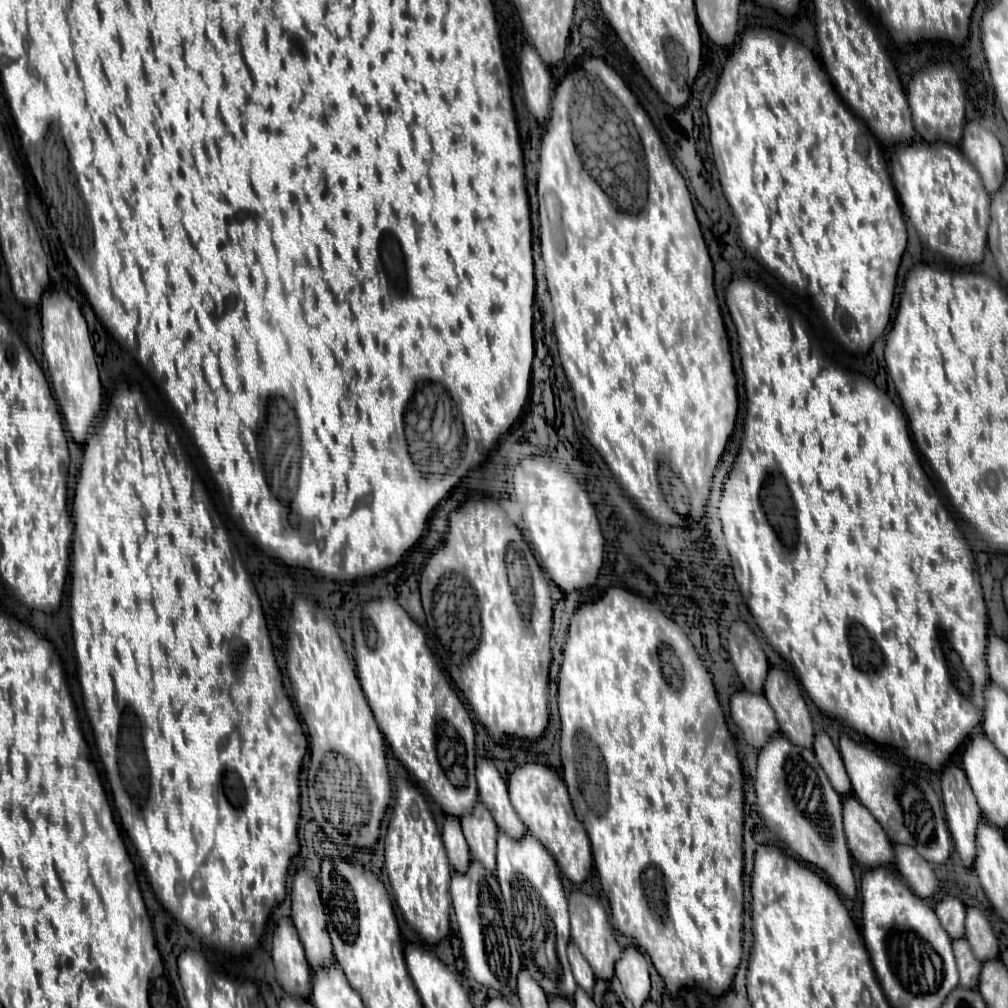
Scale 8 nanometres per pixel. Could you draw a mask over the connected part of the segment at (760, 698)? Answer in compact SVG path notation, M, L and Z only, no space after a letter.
M745 690L731 696L731 718L743 732L743 738L755 750L761 750L765 742L777 732L777 720L763 694L749 694Z

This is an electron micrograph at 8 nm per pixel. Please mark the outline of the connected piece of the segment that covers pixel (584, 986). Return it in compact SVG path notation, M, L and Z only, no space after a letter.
M569 942L569 946L567 946L567 956L569 956L569 964L571 964L573 978L575 978L577 986L591 996L593 984L595 984L593 970L589 970L589 964L585 962L585 958L581 958L581 952L577 950L577 946L573 946L573 942Z

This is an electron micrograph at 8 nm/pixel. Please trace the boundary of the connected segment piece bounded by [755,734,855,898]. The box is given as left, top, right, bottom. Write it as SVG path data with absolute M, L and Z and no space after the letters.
M775 734L765 750L759 752L755 796L755 806L765 828L785 842L785 846L799 858L825 872L827 880L839 894L855 898L851 854L841 822L843 802L825 778L815 754L801 746L793 746L783 734Z

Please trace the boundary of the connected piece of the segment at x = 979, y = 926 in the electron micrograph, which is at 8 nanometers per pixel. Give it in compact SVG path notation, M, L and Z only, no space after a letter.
M975 908L967 910L965 938L977 960L987 962L987 960L997 958L997 954L999 954L997 938L995 938L995 932L993 932L989 920L985 918L985 914L981 910L975 910Z

